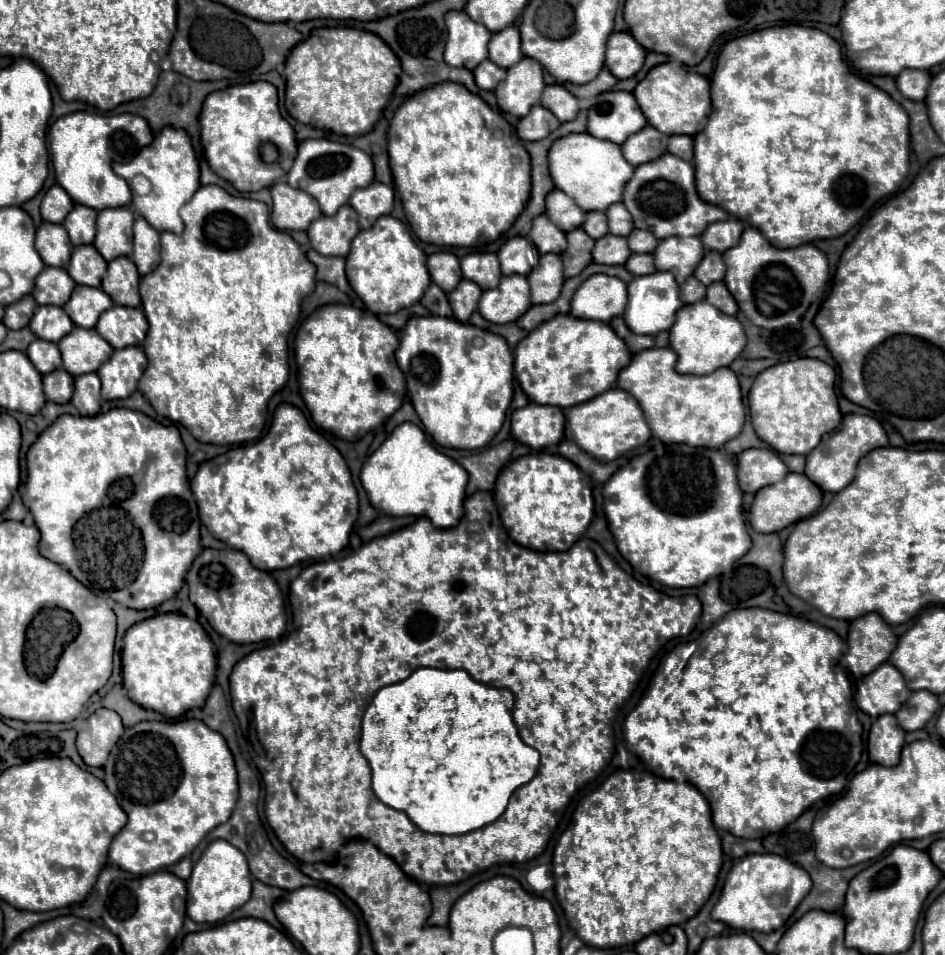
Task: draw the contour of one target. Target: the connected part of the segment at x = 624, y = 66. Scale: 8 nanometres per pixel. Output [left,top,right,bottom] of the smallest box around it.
[605,32,645,80]

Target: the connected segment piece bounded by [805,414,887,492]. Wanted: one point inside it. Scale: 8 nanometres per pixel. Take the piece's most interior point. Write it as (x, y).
(832, 464)

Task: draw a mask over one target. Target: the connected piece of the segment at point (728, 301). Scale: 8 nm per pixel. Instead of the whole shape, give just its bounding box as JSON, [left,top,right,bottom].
[705,282,737,316]

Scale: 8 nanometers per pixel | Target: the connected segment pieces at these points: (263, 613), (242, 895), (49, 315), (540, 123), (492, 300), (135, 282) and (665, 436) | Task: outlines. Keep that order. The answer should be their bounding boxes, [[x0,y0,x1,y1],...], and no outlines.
[[185,550,285,644],[187,840,251,922],[29,306,73,342],[517,104,561,140],[479,276,531,324],[103,256,141,306],[619,348,745,448]]

